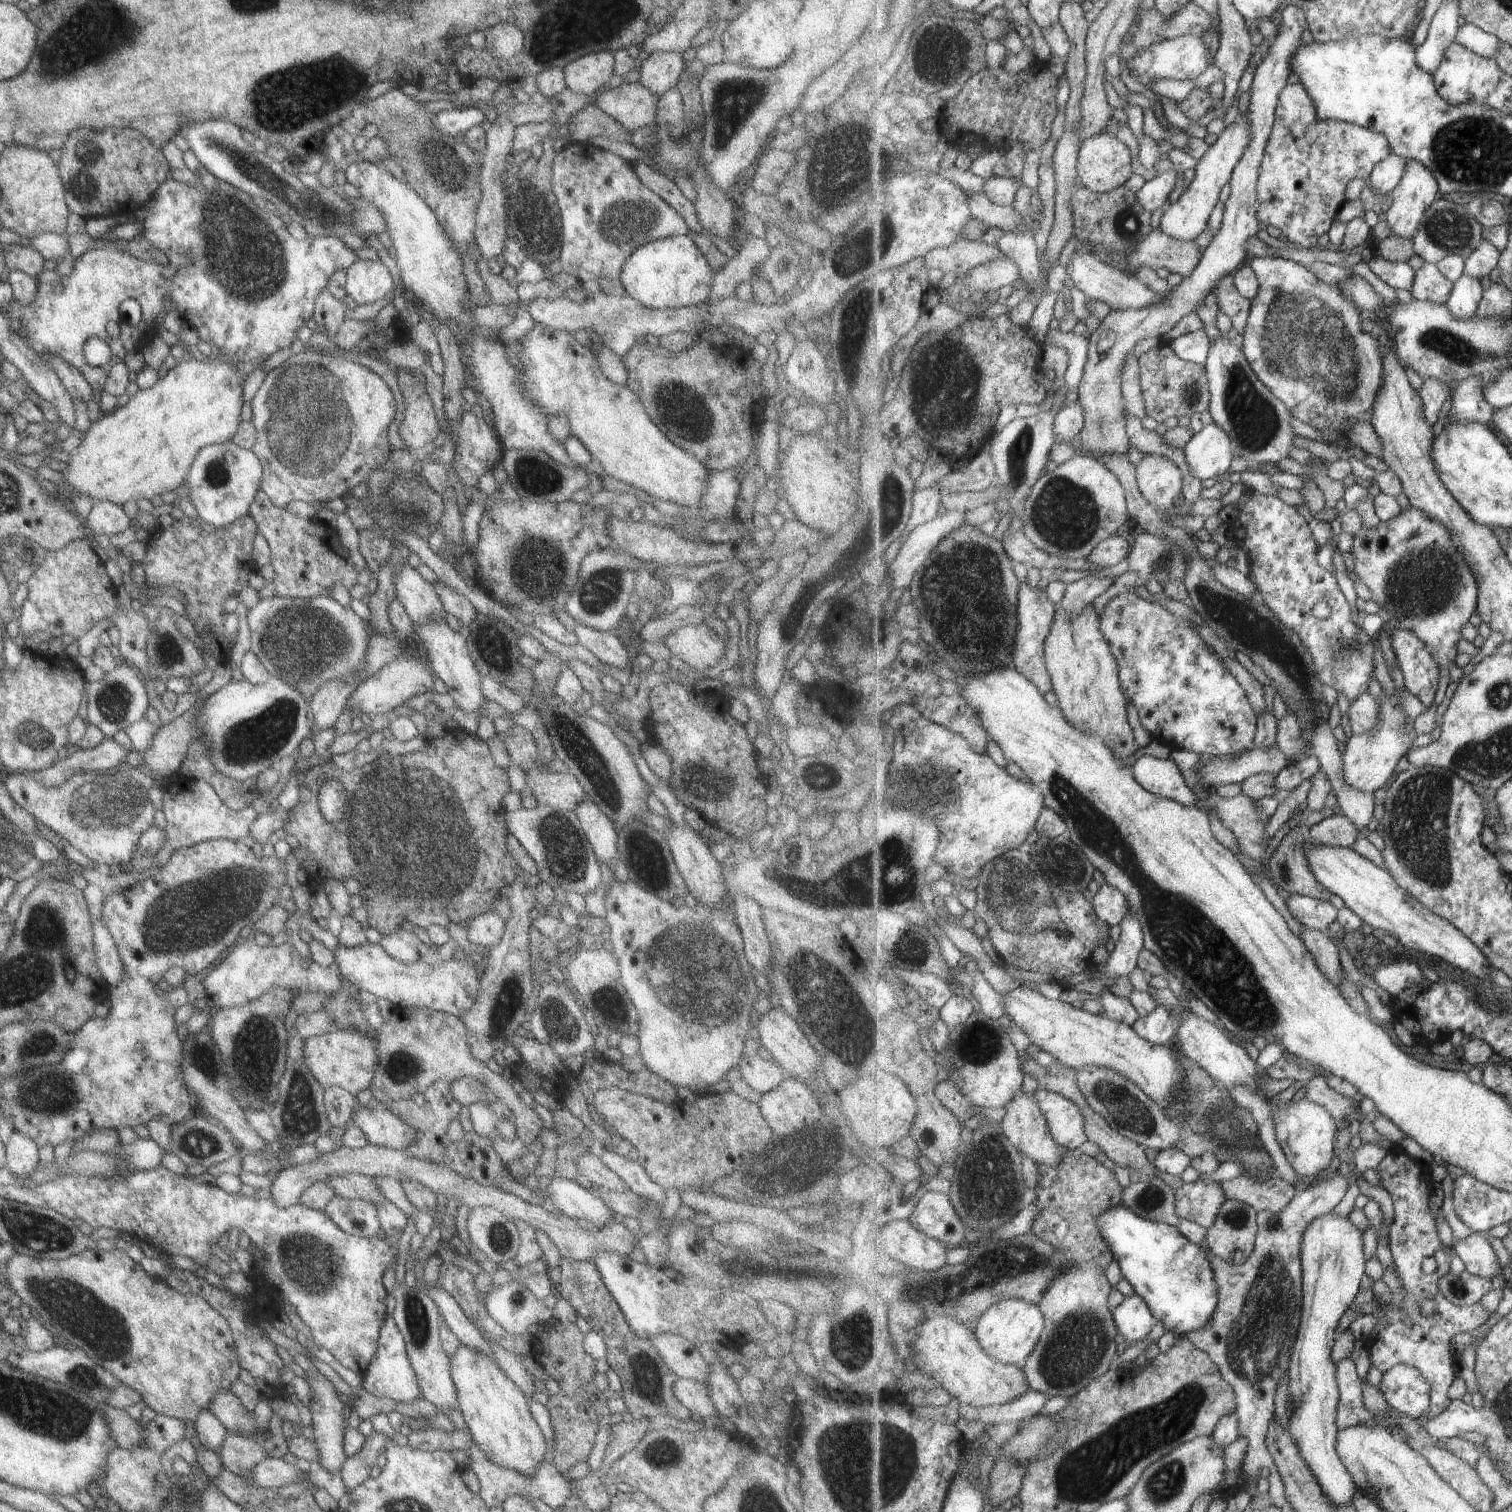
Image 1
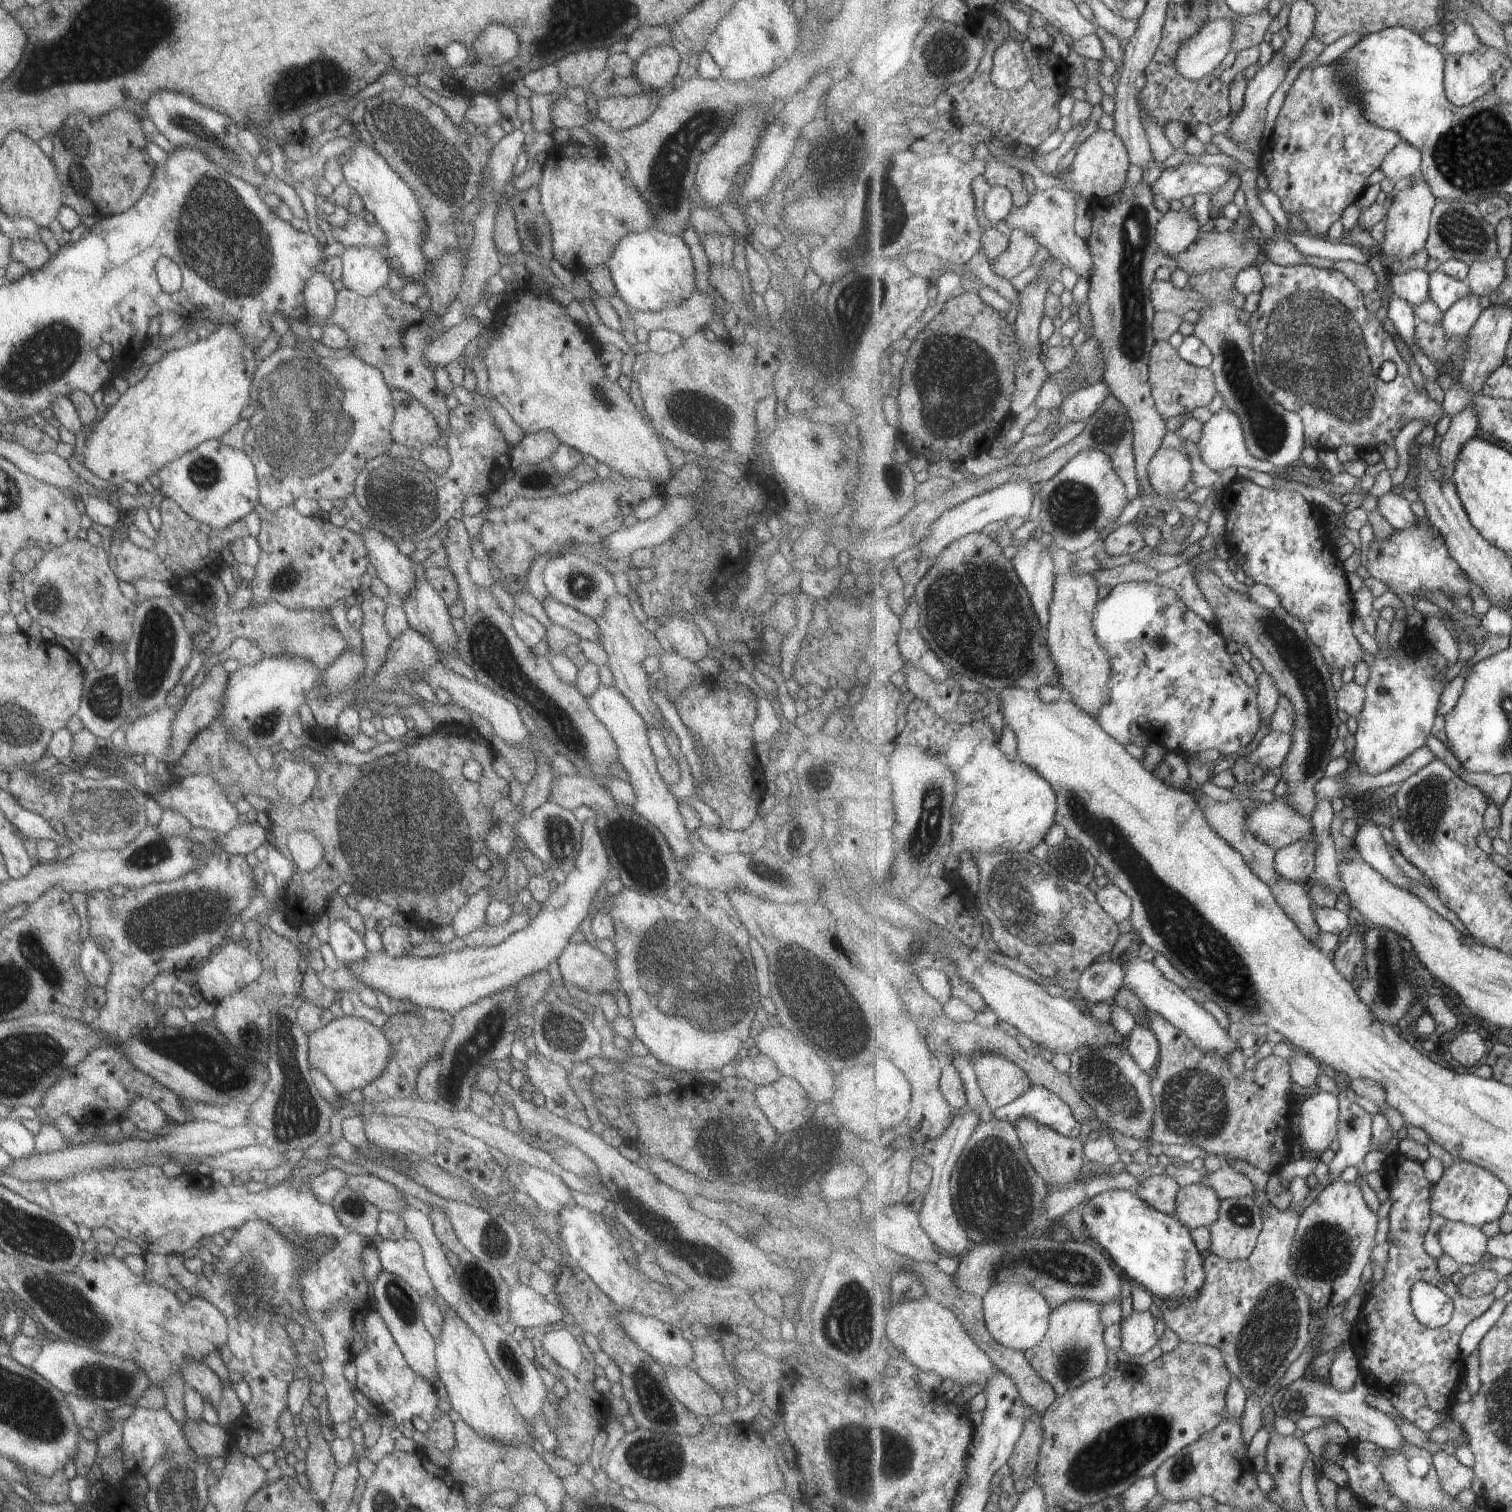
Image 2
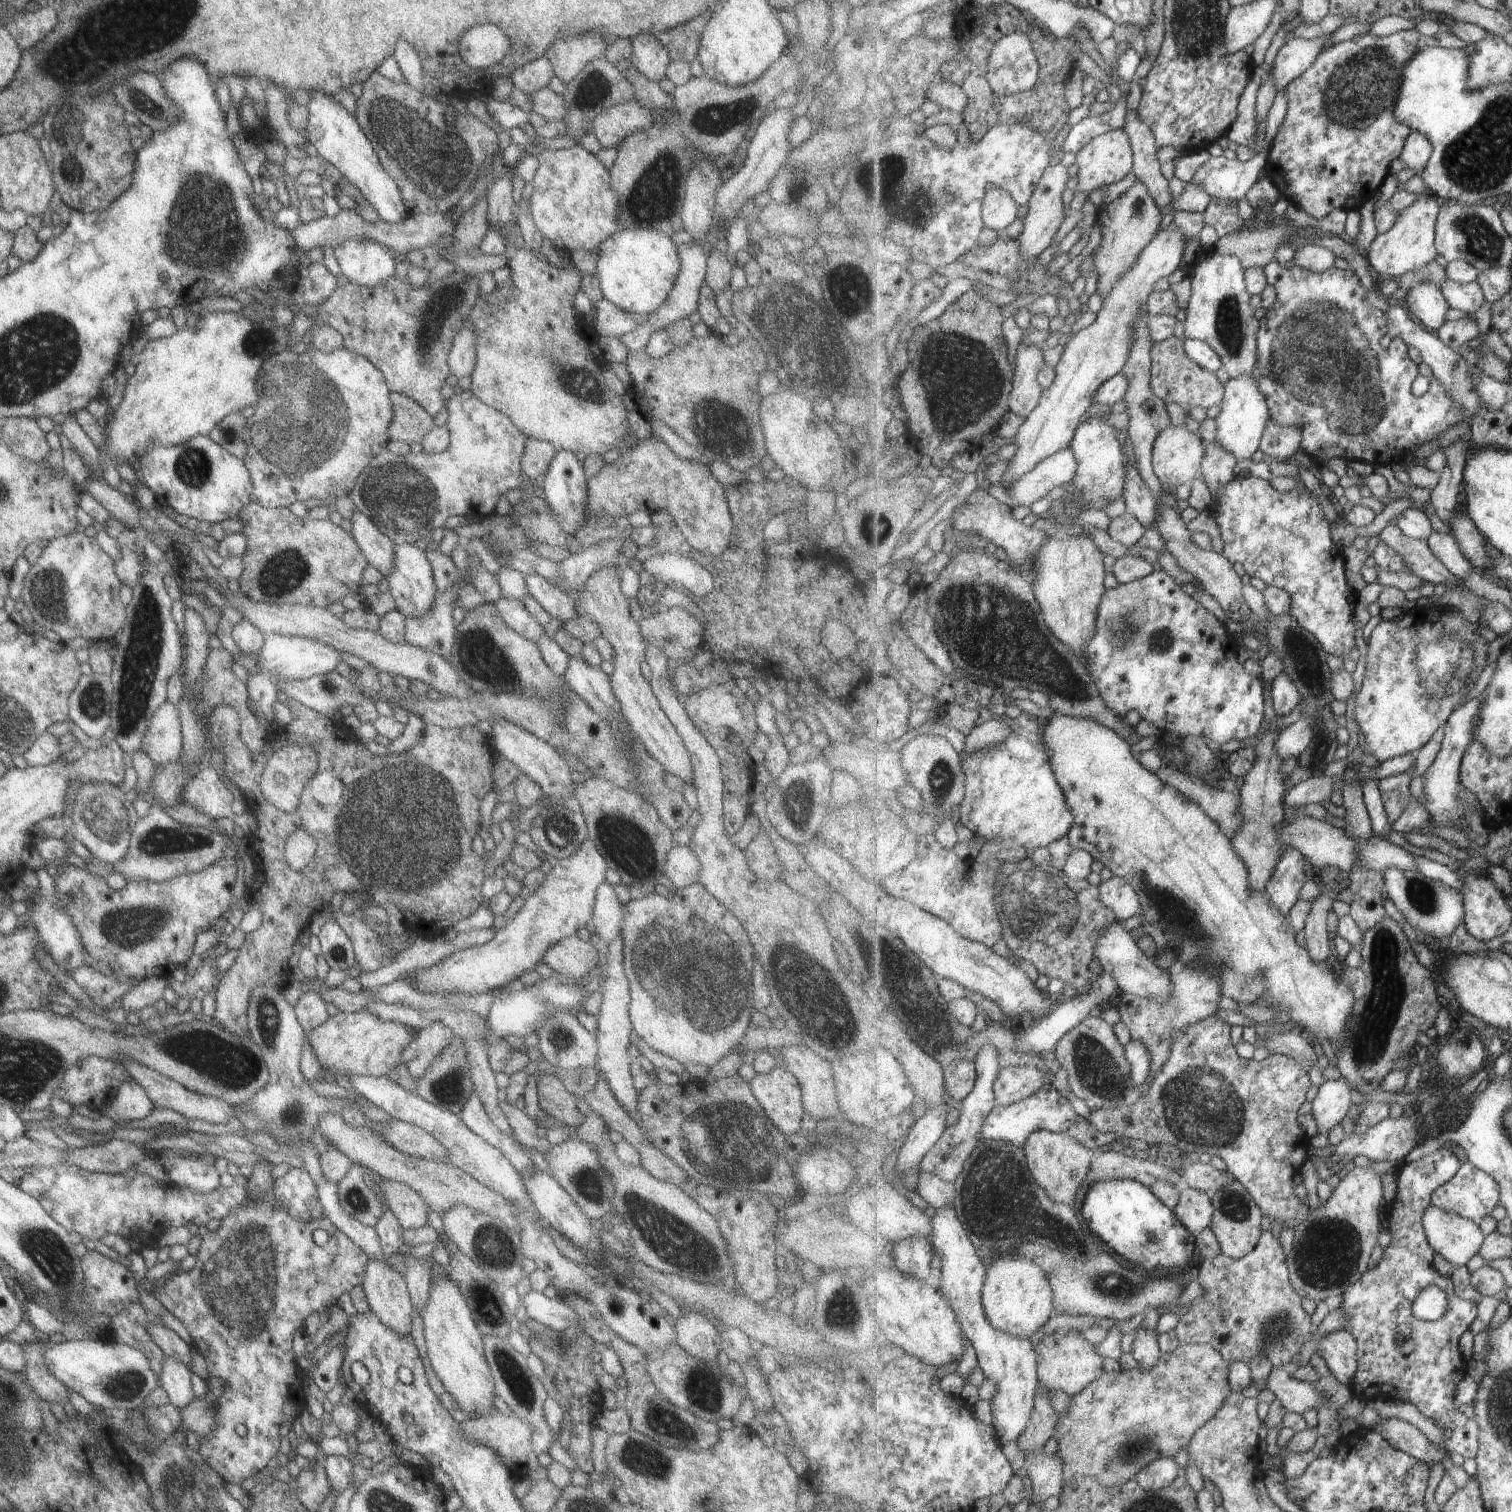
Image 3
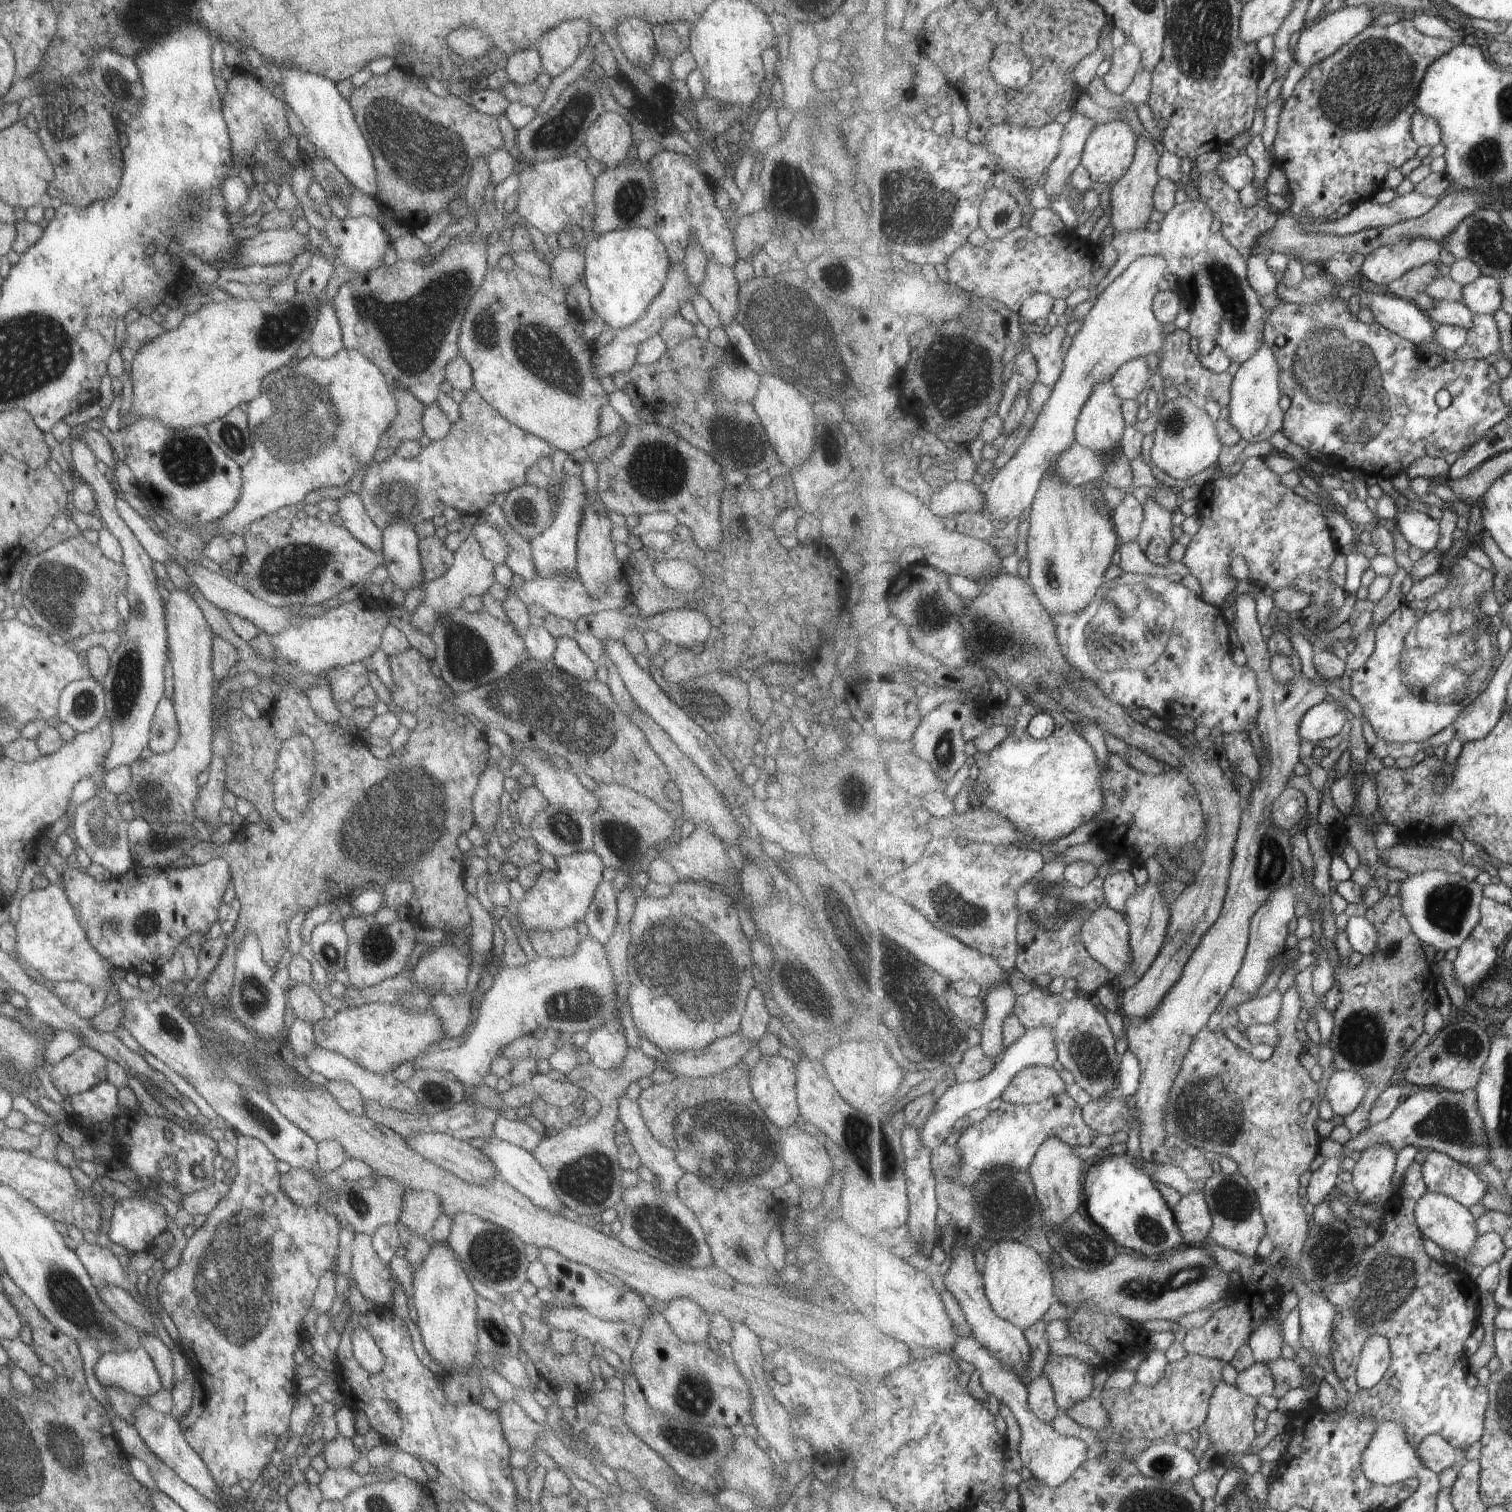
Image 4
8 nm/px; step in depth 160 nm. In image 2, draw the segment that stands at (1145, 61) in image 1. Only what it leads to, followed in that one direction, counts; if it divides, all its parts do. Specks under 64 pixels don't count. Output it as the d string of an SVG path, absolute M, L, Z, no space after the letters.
M1229 18L1207 23L1205 28L1193 34L1177 54L1177 70L1189 80L1200 80L1222 65L1233 46L1235 24Z

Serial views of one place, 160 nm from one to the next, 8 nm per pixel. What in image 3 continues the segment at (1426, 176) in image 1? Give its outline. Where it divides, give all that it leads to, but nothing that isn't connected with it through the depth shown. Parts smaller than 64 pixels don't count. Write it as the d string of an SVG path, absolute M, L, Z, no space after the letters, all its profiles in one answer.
M1433 192L1423 195L1400 212L1399 220L1389 232L1376 233L1374 241L1364 251L1370 270L1376 278L1399 279L1402 274L1417 270L1437 258L1436 224L1441 207Z

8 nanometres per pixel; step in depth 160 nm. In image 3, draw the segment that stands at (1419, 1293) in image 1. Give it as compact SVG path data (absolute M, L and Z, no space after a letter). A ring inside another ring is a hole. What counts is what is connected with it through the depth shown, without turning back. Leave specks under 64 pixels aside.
M1441 1146L1434 1153L1430 1153L1424 1157L1421 1157L1418 1161L1409 1161L1404 1162L1400 1169L1398 1170L1397 1177L1397 1190L1395 1198L1392 1201L1392 1234L1393 1237L1384 1250L1380 1263L1373 1269L1367 1270L1366 1273L1362 1276L1362 1279L1355 1284L1352 1284L1343 1294L1341 1300L1341 1306L1348 1312L1348 1328L1349 1332L1355 1335L1355 1338L1358 1342L1358 1358L1359 1358L1359 1368L1356 1370L1356 1376L1353 1382L1353 1390L1355 1394L1362 1396L1364 1400L1371 1400L1383 1396L1383 1398L1391 1398L1393 1401L1409 1402L1413 1404L1420 1412L1427 1418L1432 1418L1435 1424L1445 1430L1445 1444L1448 1452L1456 1452L1460 1454L1463 1458L1466 1459L1475 1459L1478 1455L1479 1450L1479 1437L1480 1437L1480 1426L1478 1423L1477 1413L1474 1409L1474 1402L1471 1405L1458 1405L1456 1401L1456 1392L1457 1385L1465 1378L1467 1374L1467 1366L1465 1366L1465 1361L1463 1360L1463 1354L1461 1354L1461 1348L1459 1348L1459 1338L1469 1330L1469 1326L1473 1324L1473 1320L1477 1318L1477 1302L1475 1300L1463 1299L1457 1296L1455 1292L1455 1284L1451 1282L1450 1277L1441 1276L1435 1266L1433 1266L1433 1256L1435 1256L1435 1249L1430 1245L1430 1242L1427 1242L1428 1235L1424 1227L1424 1214L1428 1212L1428 1208L1431 1205L1431 1194L1435 1193L1441 1185L1444 1185L1446 1182L1449 1182L1453 1176L1457 1174L1459 1167L1461 1166L1461 1160L1451 1153L1449 1148ZM1426 1286L1439 1286L1442 1288L1450 1298L1450 1307L1447 1311L1447 1314L1438 1321L1424 1321L1418 1319L1412 1311L1415 1299L1419 1296L1419 1293Z

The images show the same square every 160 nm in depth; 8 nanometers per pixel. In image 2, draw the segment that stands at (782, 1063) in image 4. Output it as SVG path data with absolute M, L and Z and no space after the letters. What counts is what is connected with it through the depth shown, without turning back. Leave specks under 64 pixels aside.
M780 1075L764 1086L755 1086L755 1104L777 1134L788 1134L807 1122L817 1106L793 1078Z

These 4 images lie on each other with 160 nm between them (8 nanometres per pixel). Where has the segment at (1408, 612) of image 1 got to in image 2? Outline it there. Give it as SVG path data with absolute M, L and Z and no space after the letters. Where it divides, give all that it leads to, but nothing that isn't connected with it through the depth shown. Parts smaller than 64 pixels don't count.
M1425 522L1419 527L1396 531L1387 540L1374 538L1369 545L1367 570L1370 576L1388 584L1395 595L1410 594L1413 598L1420 598L1425 592L1443 590L1451 599L1472 596L1471 581L1452 558L1443 536Z

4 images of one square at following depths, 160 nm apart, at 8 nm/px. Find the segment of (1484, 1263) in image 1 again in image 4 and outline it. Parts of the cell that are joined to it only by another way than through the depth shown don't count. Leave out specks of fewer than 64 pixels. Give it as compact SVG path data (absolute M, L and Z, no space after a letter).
M1428 1191L1416 1206L1416 1219L1425 1238L1454 1254L1456 1261L1453 1262L1453 1266L1464 1271L1466 1261L1480 1235L1477 1219L1475 1220L1475 1216L1469 1212L1469 1208L1447 1195Z

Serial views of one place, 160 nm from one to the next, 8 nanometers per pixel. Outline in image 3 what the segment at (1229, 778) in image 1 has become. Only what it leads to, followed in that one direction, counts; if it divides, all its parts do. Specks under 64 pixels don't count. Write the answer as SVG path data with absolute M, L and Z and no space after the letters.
M1305 716L1280 730L1280 735L1275 741L1275 748L1282 759L1295 758L1310 745L1310 740L1315 734L1311 720Z

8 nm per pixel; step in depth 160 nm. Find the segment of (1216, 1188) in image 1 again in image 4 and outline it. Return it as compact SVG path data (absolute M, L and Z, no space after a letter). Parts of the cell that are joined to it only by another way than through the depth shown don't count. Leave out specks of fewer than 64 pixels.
M1204 1191L1185 1195L1173 1212L1188 1244L1201 1246L1206 1242L1214 1222Z

